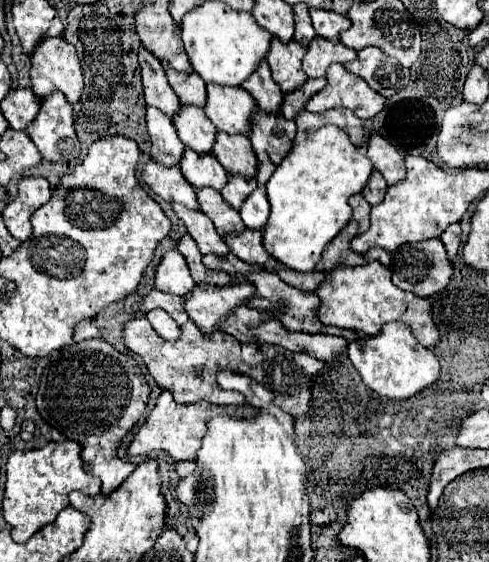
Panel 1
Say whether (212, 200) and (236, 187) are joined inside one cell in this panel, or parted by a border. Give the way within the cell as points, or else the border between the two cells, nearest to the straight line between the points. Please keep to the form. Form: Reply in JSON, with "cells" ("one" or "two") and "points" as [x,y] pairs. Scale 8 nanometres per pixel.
{"cells":"two","points":[[220,191],[220,193],[223,195],[223,198],[225,199],[225,202],[229,204],[231,208],[234,208],[236,211],[239,211]]}

